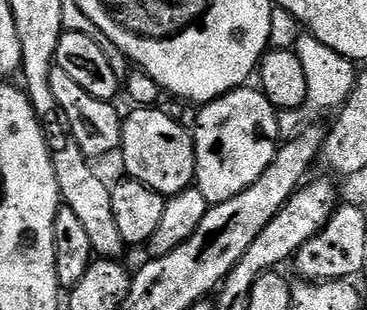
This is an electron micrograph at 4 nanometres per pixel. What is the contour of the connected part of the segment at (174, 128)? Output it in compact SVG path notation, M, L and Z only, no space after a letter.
M160 106L155 107L133 107L129 116L125 115L122 120L122 138L118 149L118 156L124 159L124 168L129 177L154 190L164 197L177 196L182 190L193 187L198 176L198 148L192 145L193 133L180 125L175 115L163 112Z

